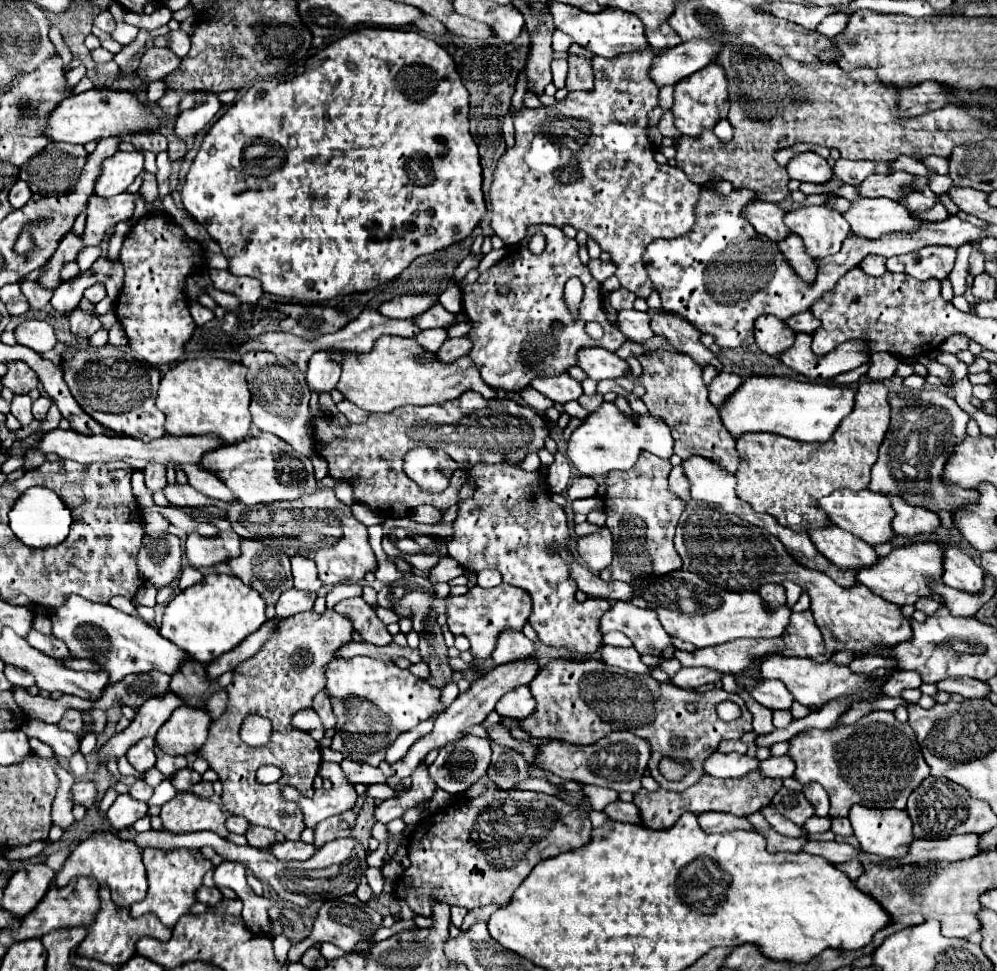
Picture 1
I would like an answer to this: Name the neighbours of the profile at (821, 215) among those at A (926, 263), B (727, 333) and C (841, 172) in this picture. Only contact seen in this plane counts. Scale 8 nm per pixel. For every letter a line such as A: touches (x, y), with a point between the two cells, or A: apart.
A: apart
B: touches (837, 251)
C: apart

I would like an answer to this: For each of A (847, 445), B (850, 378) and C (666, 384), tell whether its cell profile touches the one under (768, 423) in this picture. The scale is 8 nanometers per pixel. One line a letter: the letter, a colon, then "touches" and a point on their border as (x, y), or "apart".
A: touches (801, 441)
B: touches (838, 384)
C: touches (723, 424)

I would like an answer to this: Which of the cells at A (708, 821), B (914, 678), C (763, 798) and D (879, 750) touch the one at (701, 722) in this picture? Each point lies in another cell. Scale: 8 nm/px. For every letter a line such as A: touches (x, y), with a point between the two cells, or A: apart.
A: apart
B: apart
C: touches (682, 790)
D: apart

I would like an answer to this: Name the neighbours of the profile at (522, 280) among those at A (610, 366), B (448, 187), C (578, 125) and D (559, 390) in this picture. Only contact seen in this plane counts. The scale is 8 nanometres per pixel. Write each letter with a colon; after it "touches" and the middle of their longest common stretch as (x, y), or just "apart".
A: touches (593, 347)
B: apart
C: touches (548, 224)
D: touches (547, 376)

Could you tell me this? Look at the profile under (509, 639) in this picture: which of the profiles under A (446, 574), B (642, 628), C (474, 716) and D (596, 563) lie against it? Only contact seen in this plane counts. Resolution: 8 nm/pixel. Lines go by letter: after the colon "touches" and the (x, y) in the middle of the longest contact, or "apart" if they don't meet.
A: apart
B: apart
C: touches (517, 661)
D: apart

